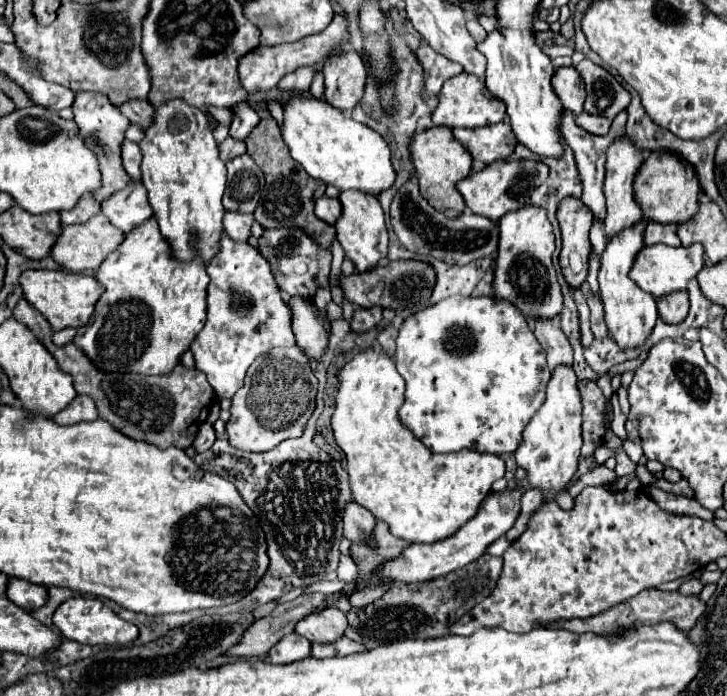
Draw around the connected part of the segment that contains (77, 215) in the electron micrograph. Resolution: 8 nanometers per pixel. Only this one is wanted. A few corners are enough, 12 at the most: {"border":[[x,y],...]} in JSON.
{"border":[[80,198],[74,210],[62,210],[62,224],[82,224],[100,206],[92,198]]}

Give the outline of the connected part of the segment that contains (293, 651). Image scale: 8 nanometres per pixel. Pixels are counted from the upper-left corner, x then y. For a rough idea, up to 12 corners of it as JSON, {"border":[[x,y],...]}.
{"border":[[292,632],[272,646],[268,660],[292,664],[310,656],[310,642]]}

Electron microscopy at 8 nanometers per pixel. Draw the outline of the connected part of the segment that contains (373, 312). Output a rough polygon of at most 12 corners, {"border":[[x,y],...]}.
{"border":[[380,308],[354,312],[350,328],[362,334],[378,326]]}

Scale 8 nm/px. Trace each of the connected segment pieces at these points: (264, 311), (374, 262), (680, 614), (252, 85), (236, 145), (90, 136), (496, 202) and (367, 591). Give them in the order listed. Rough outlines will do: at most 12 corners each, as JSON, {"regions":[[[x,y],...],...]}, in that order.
{"regions":[[[226,234],[190,350],[218,398],[294,346],[270,264]],[[346,190],[336,238],[356,272],[386,262],[378,198]],[[646,588],[594,618],[550,628],[608,634],[670,620],[692,630],[706,610],[700,596]],[[336,14],[316,36],[260,46],[238,66],[246,90],[268,92],[286,70],[318,64],[350,40]],[[226,138],[220,146],[222,162],[242,156],[246,144]],[[76,92],[74,120],[96,154],[102,204],[124,190],[128,118],[104,94]],[[486,166],[456,184],[474,214],[500,220],[526,206],[550,168]],[[386,584],[360,588],[350,596],[354,608],[368,606],[388,590]]]}

